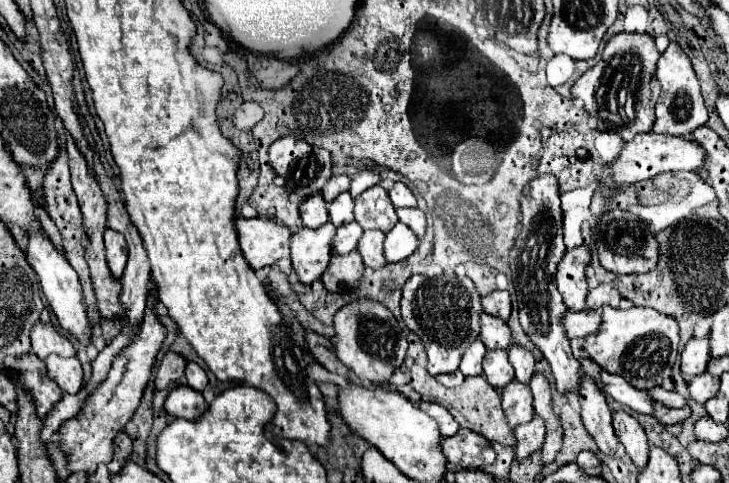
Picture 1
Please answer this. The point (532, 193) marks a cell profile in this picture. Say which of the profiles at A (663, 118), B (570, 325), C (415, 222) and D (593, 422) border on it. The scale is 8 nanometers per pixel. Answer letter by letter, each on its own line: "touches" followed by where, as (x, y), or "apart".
A: apart
B: touches (563, 326)
C: apart
D: touches (579, 382)

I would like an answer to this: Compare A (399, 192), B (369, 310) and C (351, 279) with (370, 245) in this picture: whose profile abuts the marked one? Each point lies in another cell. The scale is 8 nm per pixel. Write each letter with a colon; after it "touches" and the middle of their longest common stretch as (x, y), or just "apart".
A: apart
B: apart
C: touches (362, 258)

